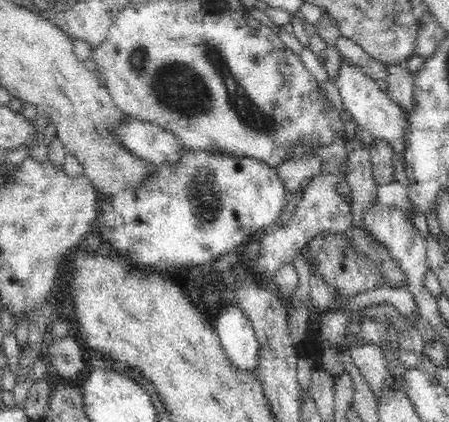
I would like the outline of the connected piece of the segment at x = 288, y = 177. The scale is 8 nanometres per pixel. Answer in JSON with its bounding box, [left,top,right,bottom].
[276,154,323,193]

